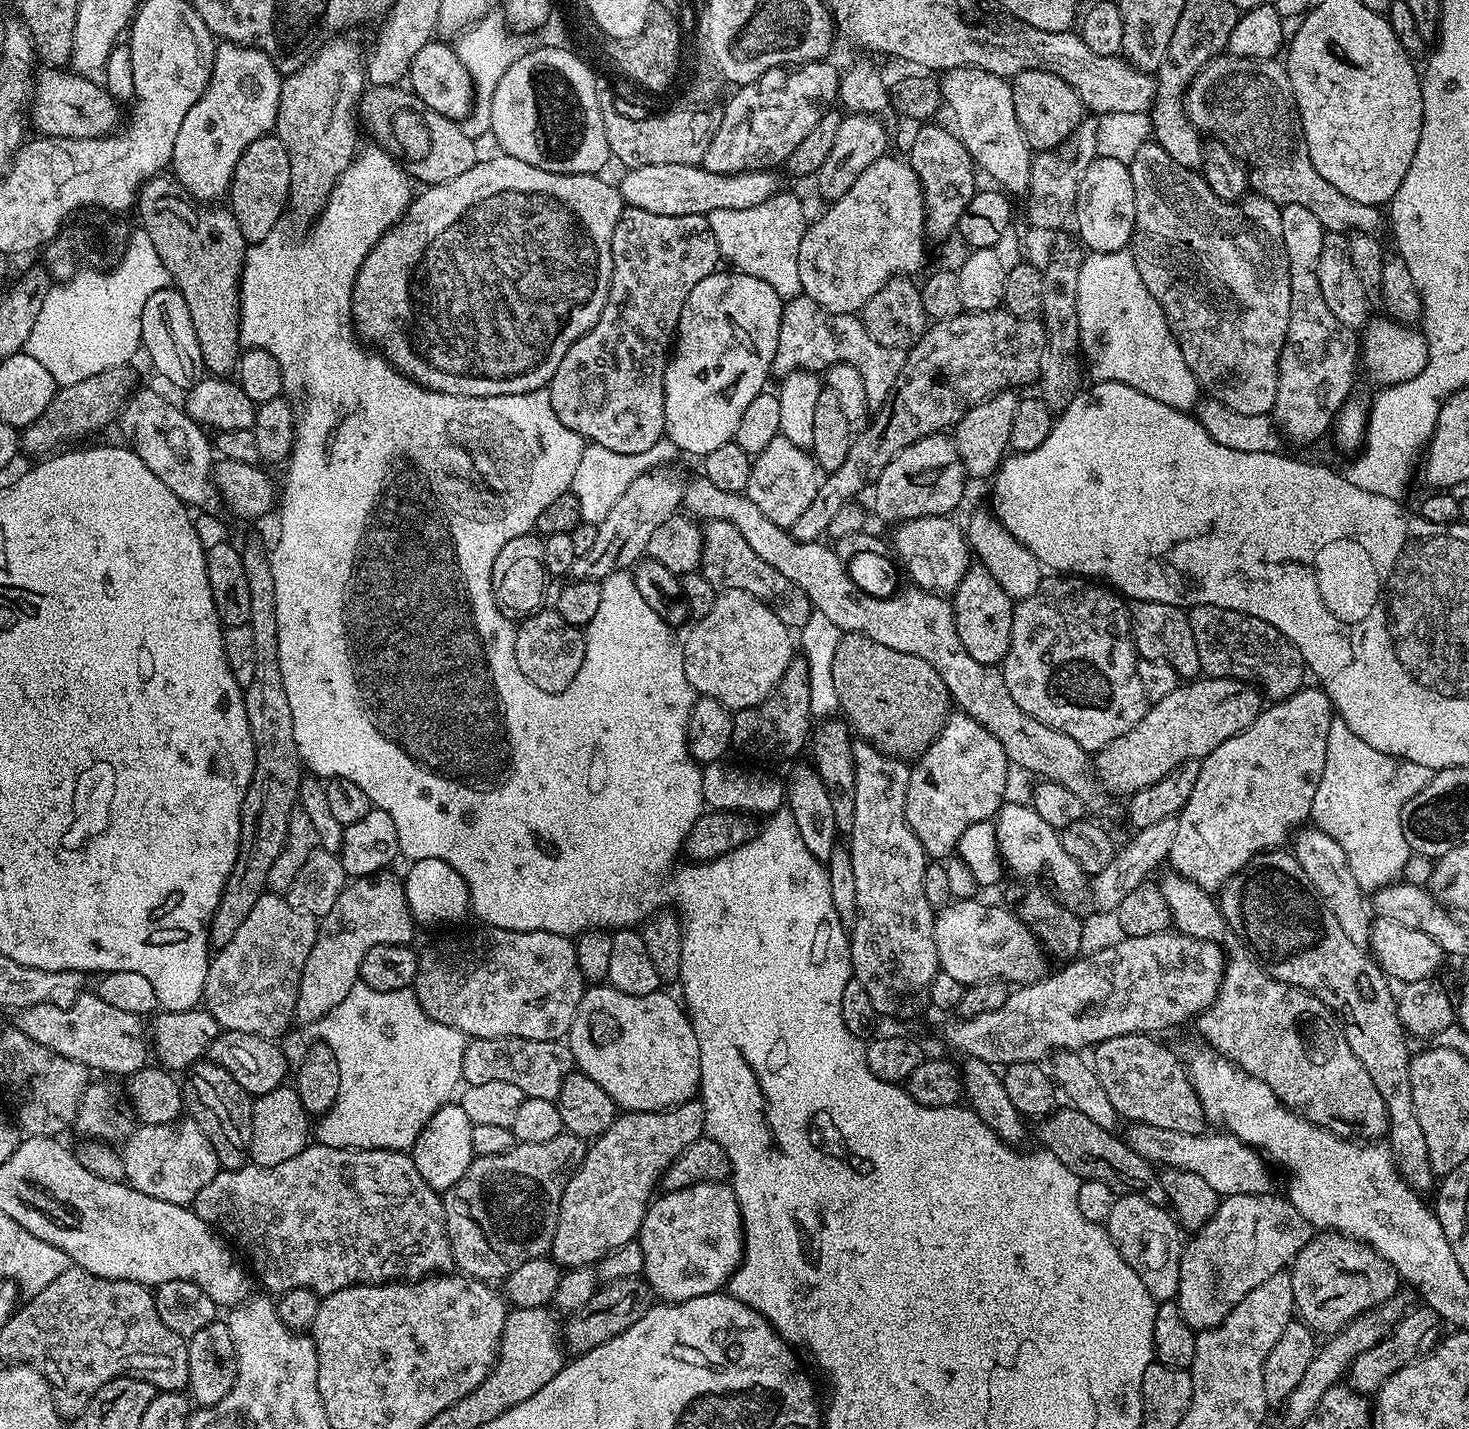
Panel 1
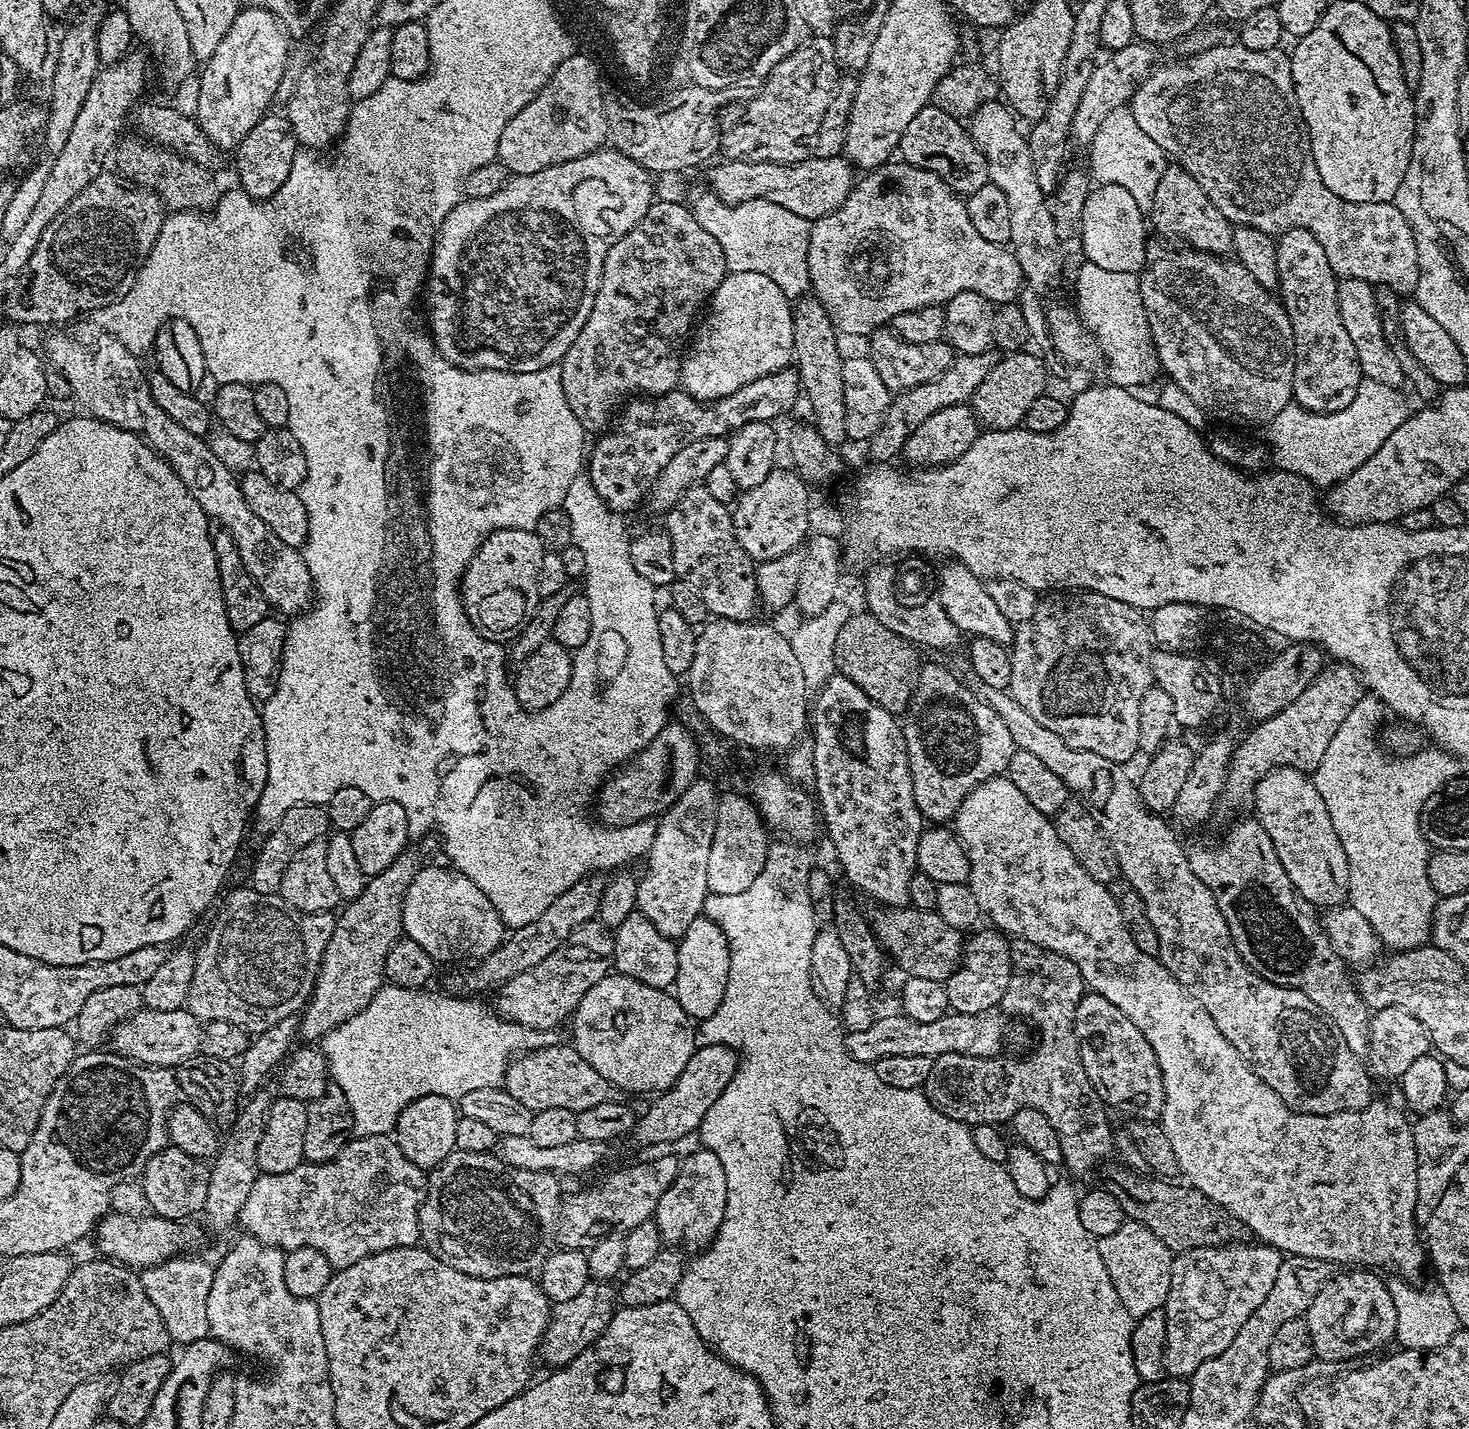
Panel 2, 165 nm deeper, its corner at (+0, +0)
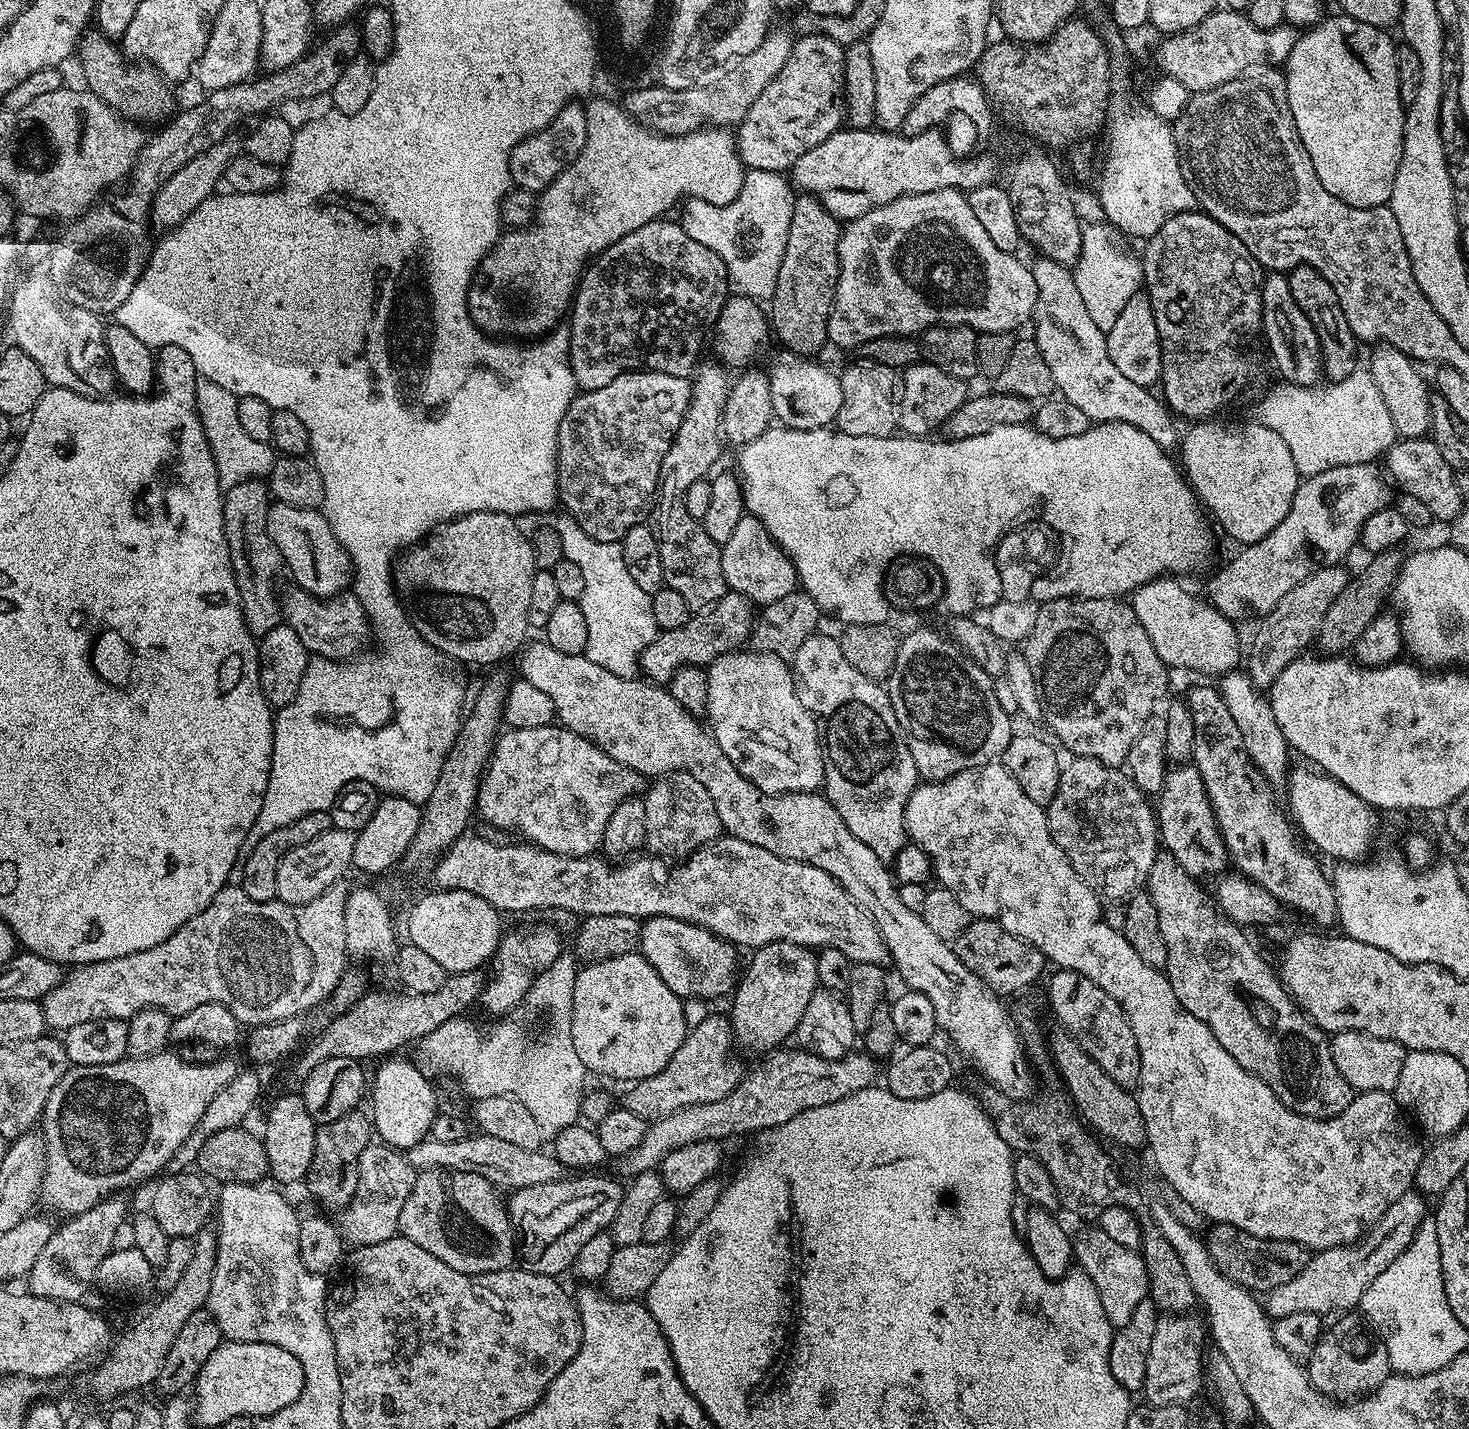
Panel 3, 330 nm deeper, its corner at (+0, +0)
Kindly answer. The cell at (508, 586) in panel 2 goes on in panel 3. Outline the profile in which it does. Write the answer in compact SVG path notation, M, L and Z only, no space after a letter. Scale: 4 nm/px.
M475 512L465 516L457 516L454 520L449 520L447 524L440 525L431 534L424 537L419 544L412 545L399 557L398 567L394 572L394 583L398 589L398 595L404 605L405 612L412 625L449 661L461 660L464 664L496 664L499 660L504 660L508 655L519 653L522 645L529 639L530 629L528 627L528 615L530 614L530 585L533 584L537 574L537 566L534 562L534 550L529 533L523 532L519 528L517 521L513 517L501 512Z

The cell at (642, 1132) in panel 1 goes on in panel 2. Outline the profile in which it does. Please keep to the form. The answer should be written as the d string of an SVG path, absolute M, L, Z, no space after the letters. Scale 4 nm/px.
M700 1044L695 1054L686 1062L686 1070L667 1092L661 1092L656 1100L643 1113L639 1113L634 1125L634 1137L640 1144L672 1144L683 1136L697 1131L706 1118L706 1110L722 1098L722 1090L730 1086L730 1078L734 1078L738 1057L733 1048L725 1044Z

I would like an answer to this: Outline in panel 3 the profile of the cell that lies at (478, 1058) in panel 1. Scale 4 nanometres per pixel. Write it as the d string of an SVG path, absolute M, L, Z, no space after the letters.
M708 1015L704 1022L688 1029L682 1046L674 1050L674 1058L670 1058L670 1062L666 1062L658 1074L629 1083L625 1087L628 1089L624 1092L622 1106L630 1110L630 1114L638 1114L638 1118L651 1122L661 1120L663 1116L674 1114L686 1106L698 1106L724 1098L746 1075L746 1067L732 1053L732 1048L734 1049L734 1037L729 1017Z

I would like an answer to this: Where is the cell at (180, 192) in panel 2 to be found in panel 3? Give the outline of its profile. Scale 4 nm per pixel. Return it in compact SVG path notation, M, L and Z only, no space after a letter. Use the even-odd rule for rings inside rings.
M89 30L80 38L78 60L83 83L87 91L93 92L106 106L110 106L123 119L133 122L144 120L171 121L178 111L178 105L172 101L169 81L161 76L153 64L133 62L125 56L121 45L98 30ZM88 83L88 84L87 84Z

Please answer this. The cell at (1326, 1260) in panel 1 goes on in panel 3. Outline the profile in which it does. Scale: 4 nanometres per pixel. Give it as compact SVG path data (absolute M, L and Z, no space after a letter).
M1344 1314L1332 1329L1325 1331L1310 1359L1306 1361L1306 1371L1310 1382L1320 1392L1333 1398L1359 1398L1376 1391L1376 1387L1390 1374L1390 1358L1386 1346L1380 1339L1373 1339L1372 1352L1364 1352L1368 1344L1364 1341L1366 1324L1359 1315Z

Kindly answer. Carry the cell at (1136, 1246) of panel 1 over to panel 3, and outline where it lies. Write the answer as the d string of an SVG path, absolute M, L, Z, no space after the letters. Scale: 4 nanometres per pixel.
M1098 1226L1084 1228L1074 1236L1074 1260L1079 1271L1084 1272L1094 1282L1098 1290L1098 1298L1102 1298L1102 1306L1106 1310L1106 1318L1113 1329L1126 1326L1134 1314L1134 1306L1138 1302L1149 1299L1148 1273L1149 1265L1137 1249L1121 1246L1113 1242Z

